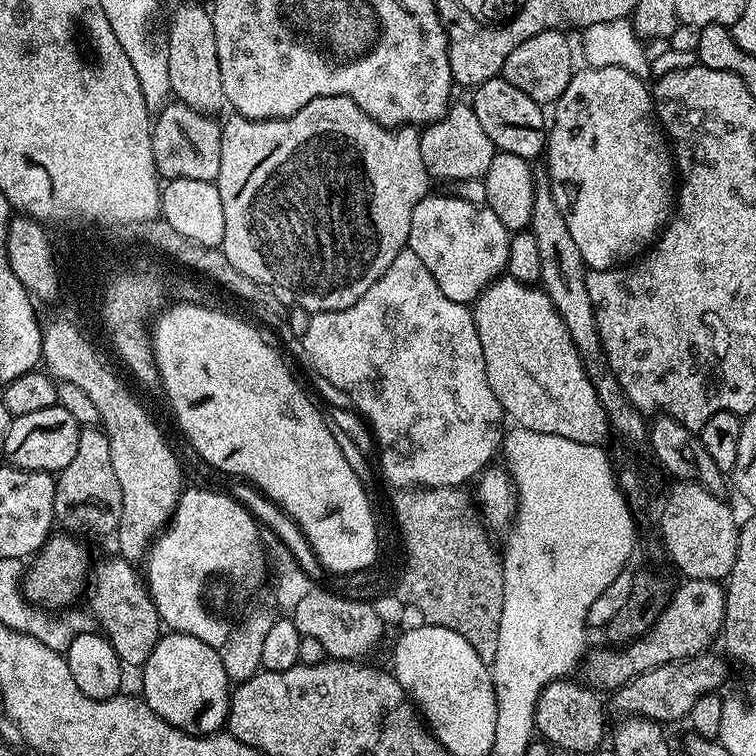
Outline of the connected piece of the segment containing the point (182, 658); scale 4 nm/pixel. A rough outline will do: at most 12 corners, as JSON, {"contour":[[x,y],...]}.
{"contour":[[161,635],[142,699],[183,732],[221,731],[230,681],[217,649]]}

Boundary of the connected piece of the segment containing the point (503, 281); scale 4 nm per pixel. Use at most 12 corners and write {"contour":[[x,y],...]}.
{"contour":[[543,287],[471,309],[513,425],[603,445],[608,415]]}

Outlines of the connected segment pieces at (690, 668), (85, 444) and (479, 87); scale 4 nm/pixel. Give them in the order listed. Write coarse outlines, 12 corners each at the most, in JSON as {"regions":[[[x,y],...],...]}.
{"regions":[[[723,655],[691,656],[611,693],[624,718],[664,726],[720,690]],[[80,429],[58,474],[61,529],[115,533],[122,490],[108,436]],[[499,75],[470,103],[497,150],[545,151],[546,112]]]}

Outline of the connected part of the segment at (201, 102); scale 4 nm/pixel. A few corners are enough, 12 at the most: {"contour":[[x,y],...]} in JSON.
{"contour":[[211,11],[168,16],[170,90],[204,116],[225,111]]}

